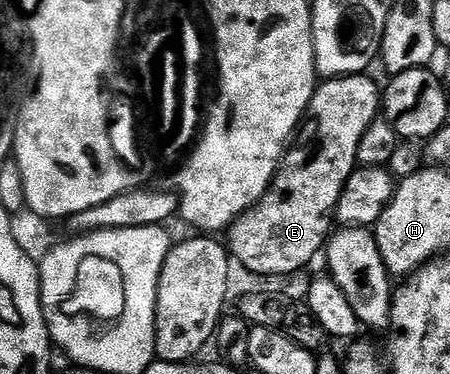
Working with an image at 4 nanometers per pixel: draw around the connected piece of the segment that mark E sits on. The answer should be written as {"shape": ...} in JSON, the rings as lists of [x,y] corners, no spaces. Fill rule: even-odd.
{"shape":[[[349,74],[323,81],[314,91],[309,113],[312,118],[314,114],[314,131],[299,146],[291,145],[287,149],[262,199],[228,227],[228,250],[233,261],[254,274],[294,274],[304,269],[317,254],[319,257],[320,251],[327,245],[332,230],[330,218],[332,222],[344,184],[359,165],[360,140],[375,118],[379,117],[380,86],[366,74]]]}

